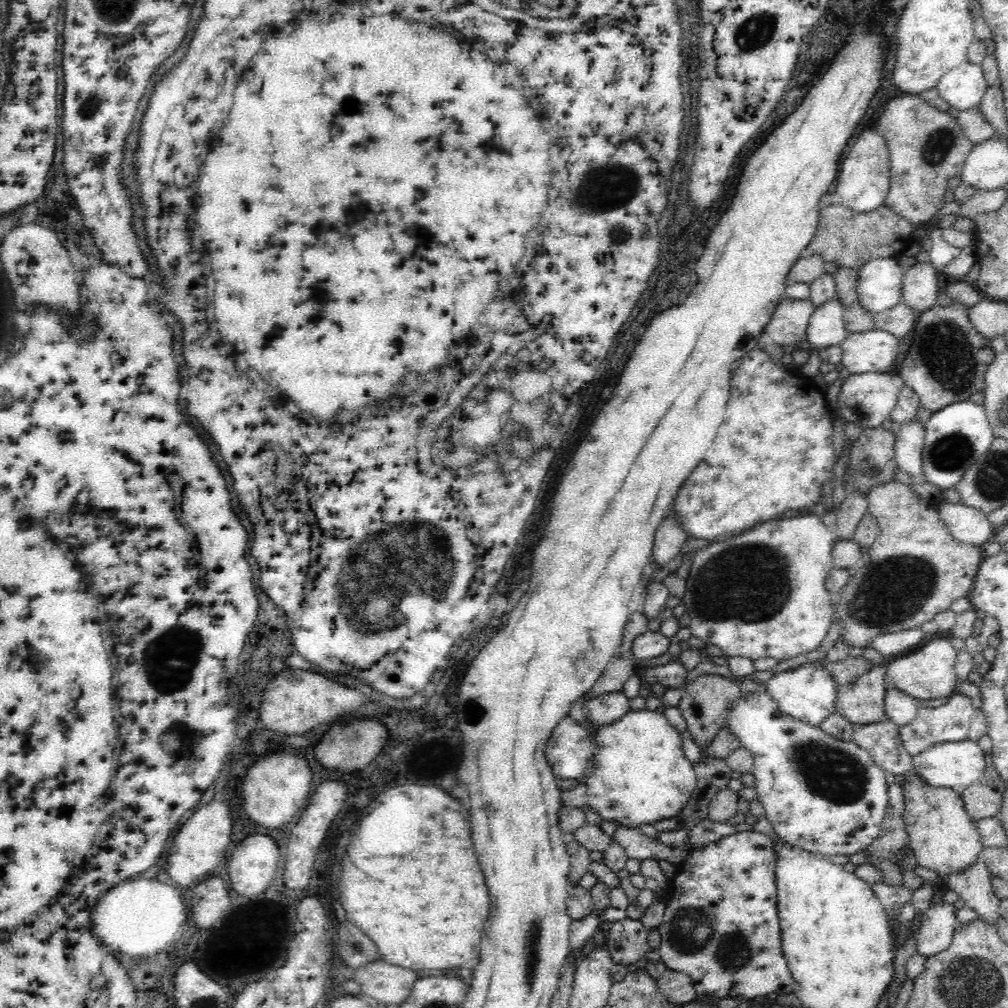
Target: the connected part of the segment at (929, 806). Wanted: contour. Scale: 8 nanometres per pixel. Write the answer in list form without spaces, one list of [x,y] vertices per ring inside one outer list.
[[[912,771],[906,774],[903,789],[905,792],[903,819],[906,823],[906,834],[909,838],[908,845],[910,845],[910,850],[914,853],[918,866],[934,869],[940,874],[935,881],[939,886],[943,886],[943,879],[946,875],[969,867],[985,847],[981,843],[981,836],[976,828],[976,823],[966,812],[961,795],[951,788],[932,786],[926,783],[918,773]]]

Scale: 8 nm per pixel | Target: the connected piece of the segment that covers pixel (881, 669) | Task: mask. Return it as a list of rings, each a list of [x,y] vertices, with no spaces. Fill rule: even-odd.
[[[874,664],[853,683],[837,687],[835,712],[856,726],[872,724],[885,718],[884,675],[887,667]]]

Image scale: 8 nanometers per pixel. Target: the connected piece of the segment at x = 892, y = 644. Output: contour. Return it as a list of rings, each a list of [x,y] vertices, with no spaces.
[[[920,627],[908,628],[900,632],[888,632],[876,636],[864,648],[872,647],[884,657],[908,654],[908,652],[912,652],[916,646],[920,646],[924,642],[925,636],[926,634],[924,634]]]

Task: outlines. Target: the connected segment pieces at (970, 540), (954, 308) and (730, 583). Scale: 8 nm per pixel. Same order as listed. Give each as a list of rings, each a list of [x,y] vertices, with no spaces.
[[[941,502],[937,512],[958,542],[983,547],[983,543],[993,536],[992,523],[987,515],[970,506]]]
[[[953,299],[952,304],[941,306],[935,304],[932,308],[921,312],[917,318],[916,330],[914,330],[914,344],[908,350],[902,366],[900,376],[906,386],[912,388],[919,396],[920,406],[930,412],[936,412],[953,402],[969,400],[975,392],[985,389],[985,372],[995,359],[992,350],[992,340],[986,339],[984,335],[974,328],[968,319],[968,310],[971,306],[962,304]]]
[[[819,512],[815,515],[806,514],[805,516],[796,515],[794,518],[778,518],[778,520],[770,520],[766,524],[760,524],[740,536],[734,536],[726,542],[716,542],[704,550],[700,550],[690,566],[690,576],[686,581],[686,591],[681,600],[685,605],[685,612],[690,615],[691,621],[689,628],[691,634],[696,638],[701,638],[706,643],[714,644],[723,650],[726,657],[745,656],[753,661],[758,658],[770,657],[778,662],[794,658],[799,654],[812,652],[820,646],[820,642],[824,640],[826,633],[830,630],[833,622],[833,608],[831,605],[835,600],[835,596],[828,592],[825,587],[826,578],[833,570],[834,564],[831,560],[832,549],[834,543],[838,540],[835,530],[832,530],[822,522]]]

